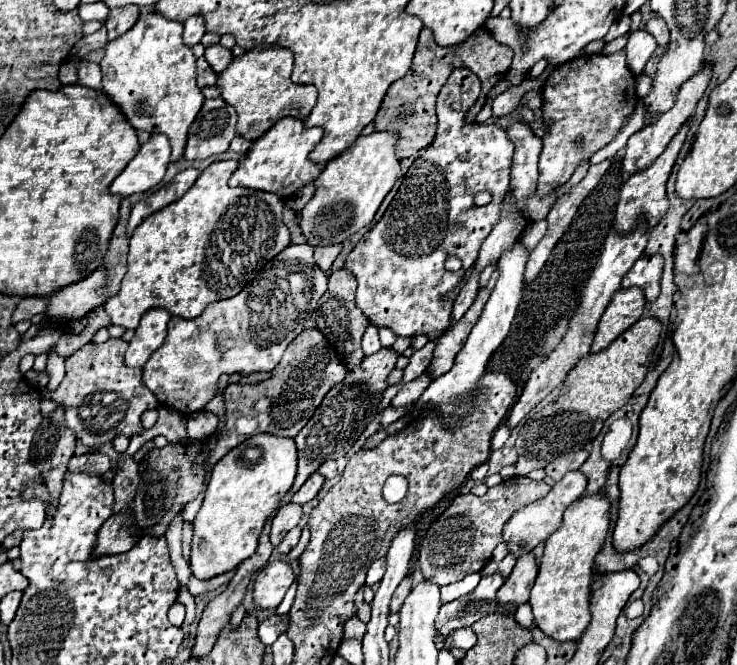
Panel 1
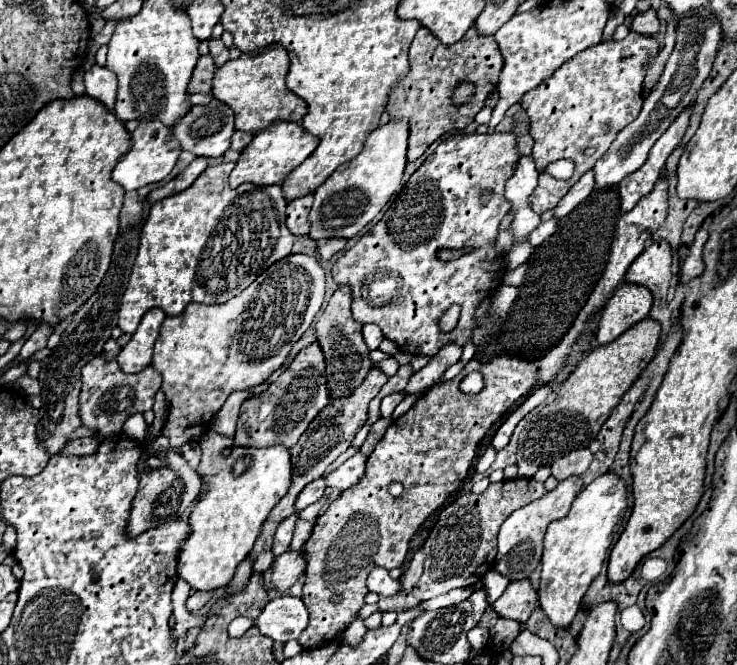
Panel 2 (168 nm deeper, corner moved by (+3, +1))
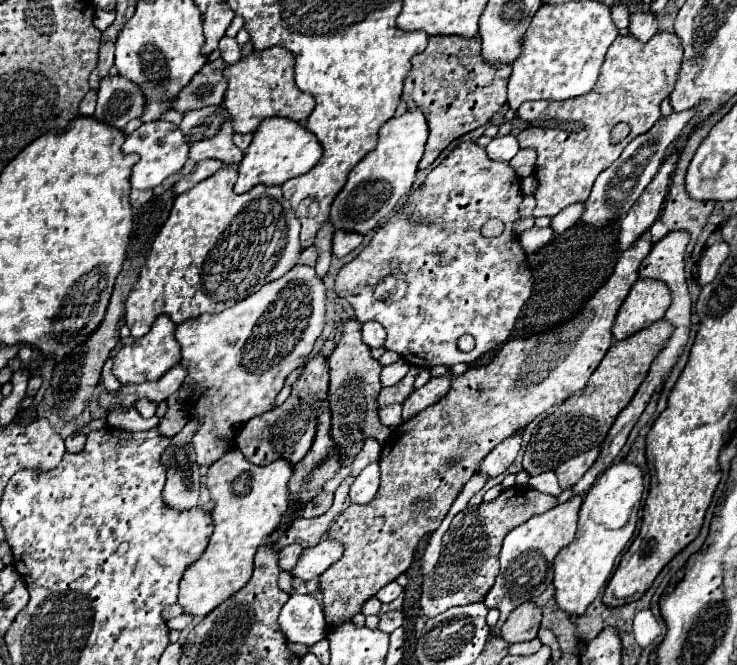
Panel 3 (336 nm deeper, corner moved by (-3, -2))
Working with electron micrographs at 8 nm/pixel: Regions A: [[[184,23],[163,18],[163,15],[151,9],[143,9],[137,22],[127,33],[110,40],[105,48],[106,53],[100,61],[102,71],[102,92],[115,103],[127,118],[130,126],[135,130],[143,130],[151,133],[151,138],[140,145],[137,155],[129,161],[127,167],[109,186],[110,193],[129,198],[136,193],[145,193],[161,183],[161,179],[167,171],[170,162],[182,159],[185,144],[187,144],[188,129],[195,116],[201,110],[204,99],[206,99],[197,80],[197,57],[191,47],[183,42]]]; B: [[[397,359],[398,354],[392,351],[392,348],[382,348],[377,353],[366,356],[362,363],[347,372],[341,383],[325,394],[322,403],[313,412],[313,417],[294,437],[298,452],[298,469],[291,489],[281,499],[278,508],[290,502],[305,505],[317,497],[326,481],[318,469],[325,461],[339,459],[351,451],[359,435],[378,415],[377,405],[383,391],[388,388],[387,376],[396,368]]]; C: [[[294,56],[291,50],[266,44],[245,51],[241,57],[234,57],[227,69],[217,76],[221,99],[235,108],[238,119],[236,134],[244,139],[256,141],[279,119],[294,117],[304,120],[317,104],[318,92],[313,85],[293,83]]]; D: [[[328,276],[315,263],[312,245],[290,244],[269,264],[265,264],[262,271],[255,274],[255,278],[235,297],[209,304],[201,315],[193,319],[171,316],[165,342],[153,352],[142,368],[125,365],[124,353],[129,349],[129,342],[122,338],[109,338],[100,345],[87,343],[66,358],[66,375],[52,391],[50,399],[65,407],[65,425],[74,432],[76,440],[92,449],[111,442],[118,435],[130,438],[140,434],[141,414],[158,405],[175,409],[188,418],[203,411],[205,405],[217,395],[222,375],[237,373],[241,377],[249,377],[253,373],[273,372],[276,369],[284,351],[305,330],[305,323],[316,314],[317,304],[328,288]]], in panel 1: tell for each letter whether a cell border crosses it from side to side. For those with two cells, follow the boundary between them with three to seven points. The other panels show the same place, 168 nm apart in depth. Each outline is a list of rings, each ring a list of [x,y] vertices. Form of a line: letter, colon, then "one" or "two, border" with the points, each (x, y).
A: two, border (151, 134), (161, 132), (168, 138), (171, 149), (171, 161)
B: two, border (317, 472), (314, 472), (292, 495), (292, 501)
C: one
D: two, border (142, 368), (141, 381), (152, 392), (159, 404)

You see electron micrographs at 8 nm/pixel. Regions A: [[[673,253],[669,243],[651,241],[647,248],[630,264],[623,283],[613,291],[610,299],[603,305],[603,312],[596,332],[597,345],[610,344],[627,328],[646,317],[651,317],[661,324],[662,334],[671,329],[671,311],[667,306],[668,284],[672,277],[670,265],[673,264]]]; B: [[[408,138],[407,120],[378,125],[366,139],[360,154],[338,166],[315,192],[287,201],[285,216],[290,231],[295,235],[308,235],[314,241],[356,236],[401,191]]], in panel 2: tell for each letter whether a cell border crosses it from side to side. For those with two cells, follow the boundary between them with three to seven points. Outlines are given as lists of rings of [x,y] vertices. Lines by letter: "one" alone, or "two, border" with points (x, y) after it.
A: two, border (624, 281), (639, 283), (649, 291), (652, 296), (649, 316)
B: two, border (313, 192), (312, 203), (306, 216), (308, 224), (307, 234)

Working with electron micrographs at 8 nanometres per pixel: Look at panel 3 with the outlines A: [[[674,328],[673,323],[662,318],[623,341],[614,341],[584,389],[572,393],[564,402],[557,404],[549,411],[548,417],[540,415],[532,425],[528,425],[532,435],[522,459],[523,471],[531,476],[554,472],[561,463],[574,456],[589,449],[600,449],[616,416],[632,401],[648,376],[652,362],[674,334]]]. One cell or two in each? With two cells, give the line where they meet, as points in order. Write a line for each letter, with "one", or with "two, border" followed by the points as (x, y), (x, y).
A: one

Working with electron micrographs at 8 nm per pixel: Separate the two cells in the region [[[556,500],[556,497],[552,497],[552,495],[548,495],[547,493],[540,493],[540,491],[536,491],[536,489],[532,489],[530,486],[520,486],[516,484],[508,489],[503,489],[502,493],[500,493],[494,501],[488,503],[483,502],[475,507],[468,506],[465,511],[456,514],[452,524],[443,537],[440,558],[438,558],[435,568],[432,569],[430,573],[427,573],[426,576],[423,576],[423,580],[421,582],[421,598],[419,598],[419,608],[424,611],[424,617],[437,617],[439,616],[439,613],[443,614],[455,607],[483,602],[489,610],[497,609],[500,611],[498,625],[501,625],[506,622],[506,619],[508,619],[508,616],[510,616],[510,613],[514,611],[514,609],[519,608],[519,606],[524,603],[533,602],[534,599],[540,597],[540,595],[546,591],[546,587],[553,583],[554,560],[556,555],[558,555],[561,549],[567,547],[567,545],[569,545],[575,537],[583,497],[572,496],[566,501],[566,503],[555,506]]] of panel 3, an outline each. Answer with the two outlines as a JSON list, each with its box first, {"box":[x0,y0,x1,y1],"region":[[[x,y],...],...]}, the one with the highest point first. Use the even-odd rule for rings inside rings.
[{"box":[419,485,557,618],"region":[[[515,485],[508,489],[503,489],[502,493],[491,502],[483,502],[475,507],[470,507],[465,511],[455,515],[452,524],[443,537],[440,558],[430,573],[423,576],[421,582],[421,598],[419,598],[419,608],[424,611],[424,617],[433,618],[439,616],[439,613],[445,613],[455,607],[471,605],[472,603],[483,602],[488,592],[495,585],[497,573],[499,572],[498,554],[504,537],[518,525],[523,525],[531,517],[539,516],[549,511],[555,506],[557,498],[540,493],[530,486]]]},{"box":[483,496,582,625],"region":[[[572,496],[566,503],[554,506],[539,516],[531,517],[531,520],[518,525],[504,537],[498,554],[499,572],[495,585],[483,601],[489,610],[500,611],[498,625],[505,623],[510,613],[520,605],[533,602],[540,597],[546,591],[546,587],[553,583],[555,557],[575,537],[582,502],[582,496]]]}]

